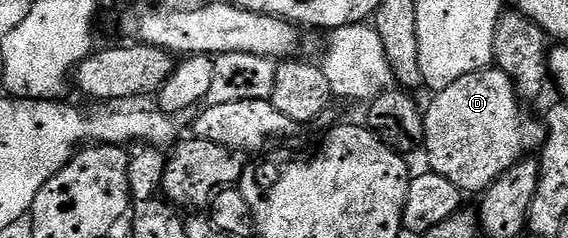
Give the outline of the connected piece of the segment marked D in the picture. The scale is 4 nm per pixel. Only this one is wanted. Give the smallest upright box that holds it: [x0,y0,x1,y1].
[423,67,525,194]

